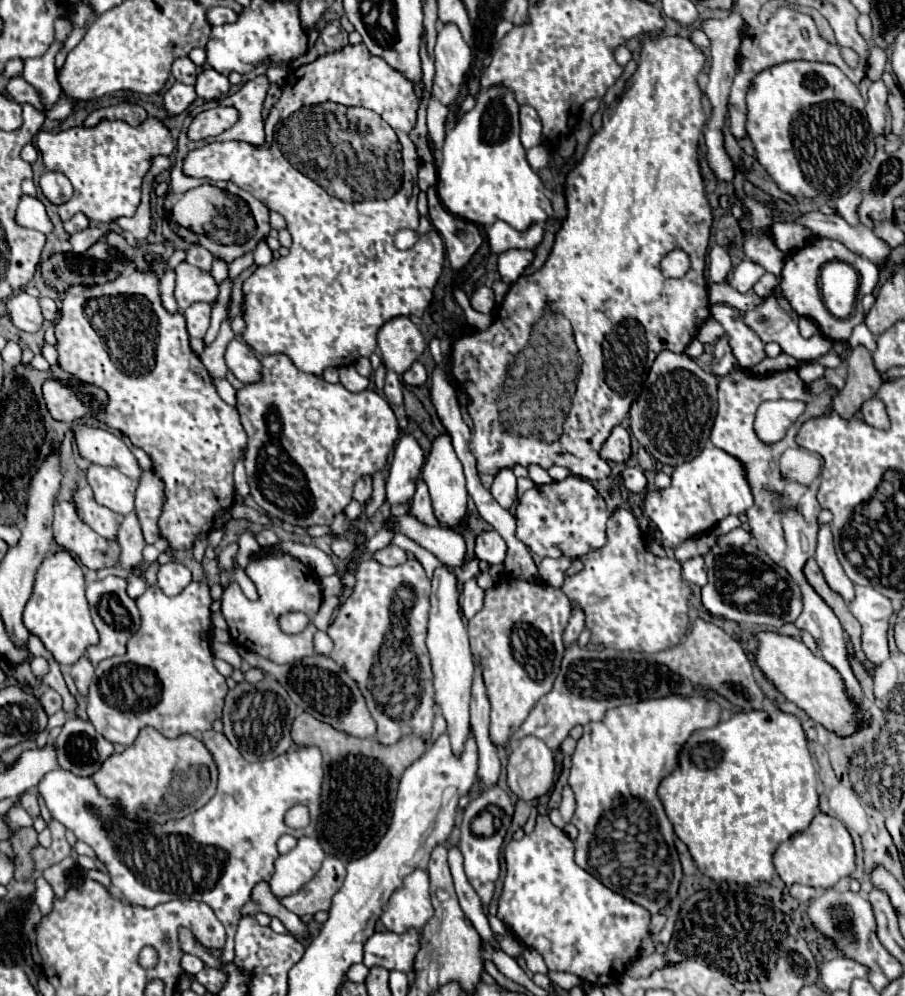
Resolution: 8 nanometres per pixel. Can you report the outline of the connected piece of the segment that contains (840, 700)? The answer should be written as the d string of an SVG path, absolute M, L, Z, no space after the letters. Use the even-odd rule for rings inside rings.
M760 632L754 642L756 642L756 664L786 696L786 700L802 708L812 720L816 720L826 730L842 738L852 736L854 732L868 726L868 718L860 714L860 708L846 694L844 680L838 674L838 670L830 666L826 660L814 656L802 640L776 632Z

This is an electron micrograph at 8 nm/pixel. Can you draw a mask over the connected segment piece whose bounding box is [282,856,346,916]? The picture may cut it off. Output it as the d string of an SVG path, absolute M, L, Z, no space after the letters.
M328 856L318 874L298 894L282 898L282 904L298 916L330 910L332 896L340 890L344 876L346 876L344 862Z

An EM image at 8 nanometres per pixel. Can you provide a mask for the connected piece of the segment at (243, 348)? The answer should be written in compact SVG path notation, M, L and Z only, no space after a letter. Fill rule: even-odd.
M232 340L226 348L226 364L230 372L244 384L260 382L262 378L262 362L256 358L254 350L246 346L246 342Z

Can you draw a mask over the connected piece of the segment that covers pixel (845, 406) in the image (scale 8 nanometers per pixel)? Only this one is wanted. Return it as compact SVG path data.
M864 346L850 350L846 366L848 366L846 386L840 390L838 398L834 398L834 410L848 420L856 416L862 404L878 392L878 388L882 386L882 376L874 368L872 356Z

